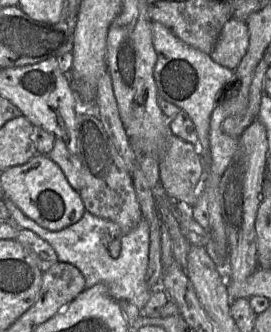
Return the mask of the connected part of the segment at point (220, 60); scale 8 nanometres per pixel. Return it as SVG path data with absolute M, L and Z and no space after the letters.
M231 18L223 26L209 56L217 64L234 70L245 56L248 46L249 31L246 22Z

